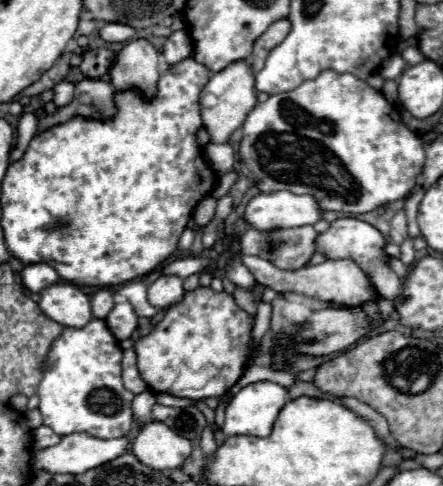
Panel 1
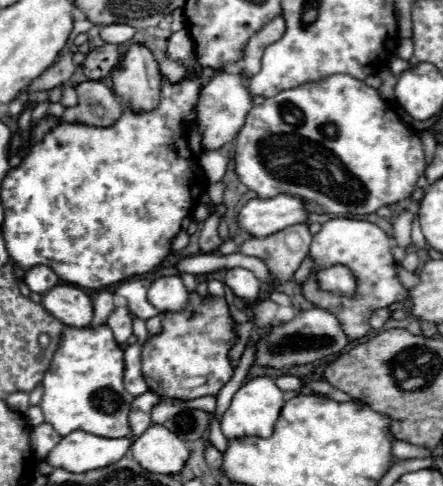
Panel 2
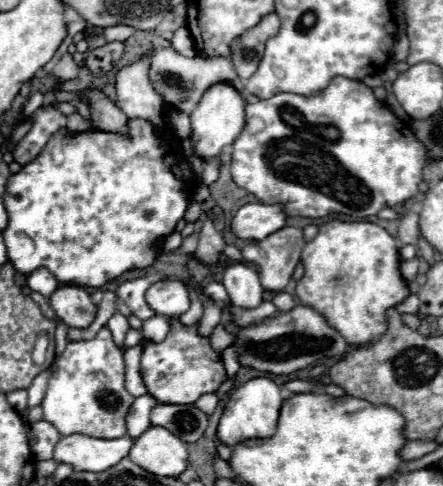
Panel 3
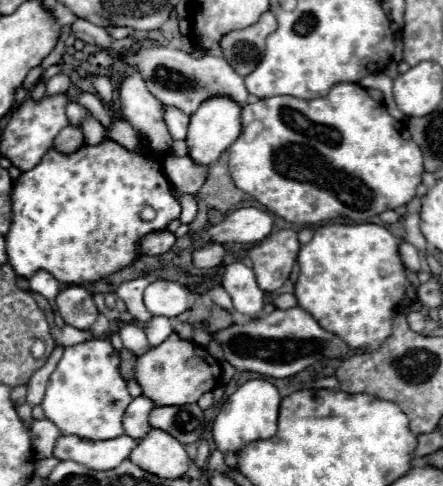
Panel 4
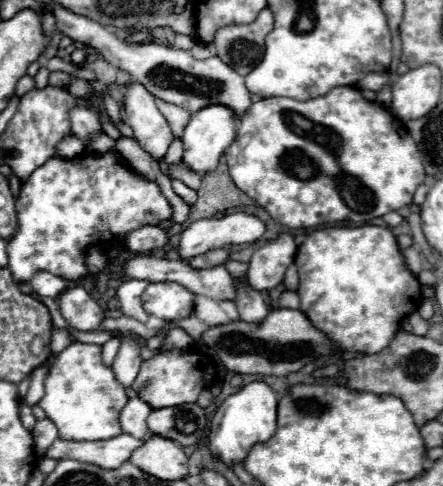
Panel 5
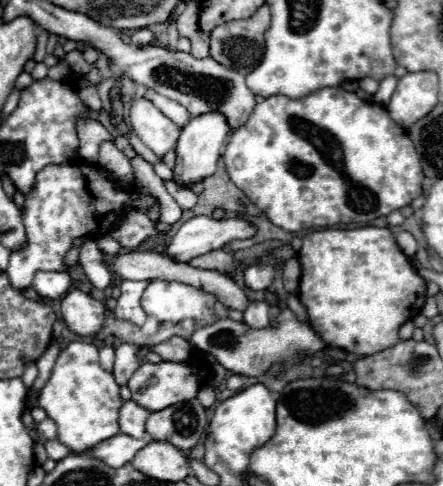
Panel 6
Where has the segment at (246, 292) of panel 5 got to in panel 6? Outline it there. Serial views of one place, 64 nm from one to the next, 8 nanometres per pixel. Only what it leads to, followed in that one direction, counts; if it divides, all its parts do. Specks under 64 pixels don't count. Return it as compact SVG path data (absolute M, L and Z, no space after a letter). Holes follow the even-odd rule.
M248 302L244 310L244 324L250 328L264 328L270 324L268 316L268 304L266 302Z

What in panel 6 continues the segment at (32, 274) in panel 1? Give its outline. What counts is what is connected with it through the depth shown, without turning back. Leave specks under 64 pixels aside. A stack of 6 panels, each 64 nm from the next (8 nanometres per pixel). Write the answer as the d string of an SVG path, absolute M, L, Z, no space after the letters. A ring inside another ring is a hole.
M36 272L32 280L32 288L48 300L62 298L72 286L72 278L68 272Z

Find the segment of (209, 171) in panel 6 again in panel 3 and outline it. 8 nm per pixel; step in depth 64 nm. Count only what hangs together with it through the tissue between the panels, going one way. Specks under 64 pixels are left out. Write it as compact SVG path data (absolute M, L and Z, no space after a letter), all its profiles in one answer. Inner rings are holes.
M216 82L212 84L204 96L200 98L196 110L190 114L192 120L192 138L194 138L194 150L200 158L214 158L222 152L226 144L232 144L236 136L244 128L244 108L246 100L244 96L230 84L230 82Z

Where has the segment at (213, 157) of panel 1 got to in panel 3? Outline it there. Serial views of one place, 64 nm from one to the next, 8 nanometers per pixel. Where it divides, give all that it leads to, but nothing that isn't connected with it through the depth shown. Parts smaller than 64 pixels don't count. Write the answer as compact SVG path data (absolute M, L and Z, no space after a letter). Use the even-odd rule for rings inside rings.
M210 158L210 160L202 160L202 164L204 164L202 180L204 180L206 186L210 186L210 184L214 184L214 182L218 180L218 176L220 176L220 162L218 162L218 158Z

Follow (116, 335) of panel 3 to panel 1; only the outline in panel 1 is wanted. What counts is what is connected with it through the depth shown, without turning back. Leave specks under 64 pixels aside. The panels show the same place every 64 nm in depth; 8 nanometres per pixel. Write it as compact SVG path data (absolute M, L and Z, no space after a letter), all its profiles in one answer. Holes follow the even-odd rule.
M124 302L124 304L116 304L110 310L110 314L106 318L106 324L118 340L126 340L138 328L138 316L136 316L132 304Z

